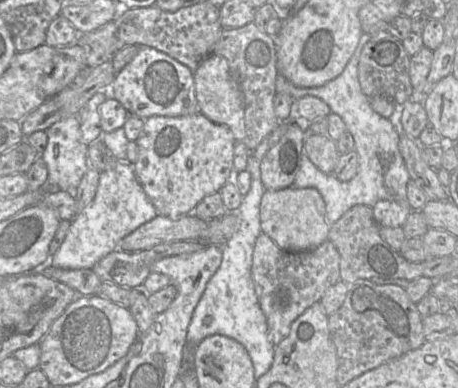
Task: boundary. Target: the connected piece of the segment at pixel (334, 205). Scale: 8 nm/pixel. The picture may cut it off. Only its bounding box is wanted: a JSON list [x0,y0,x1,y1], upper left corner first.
[276,32,410,225]

